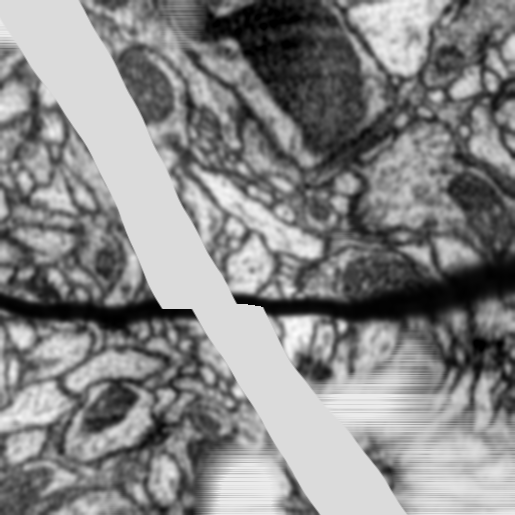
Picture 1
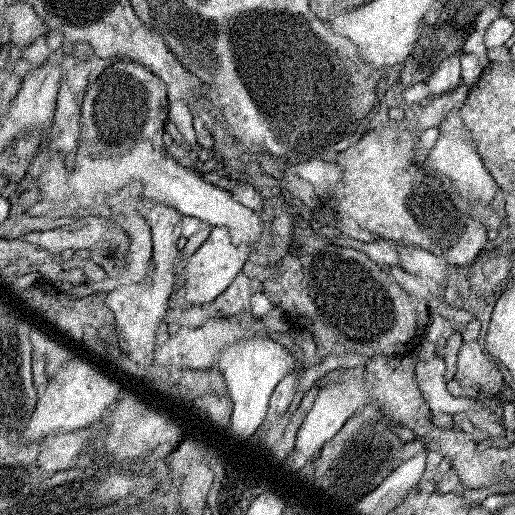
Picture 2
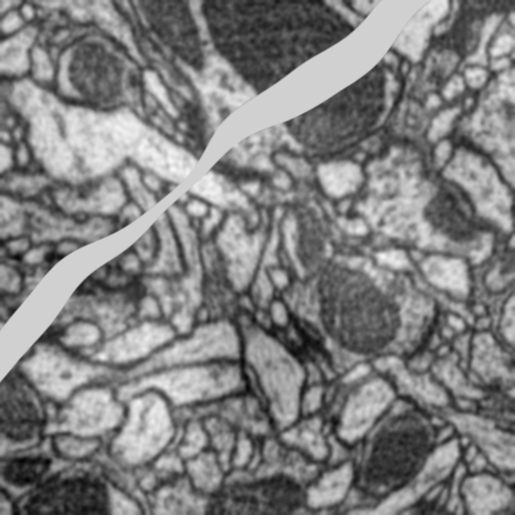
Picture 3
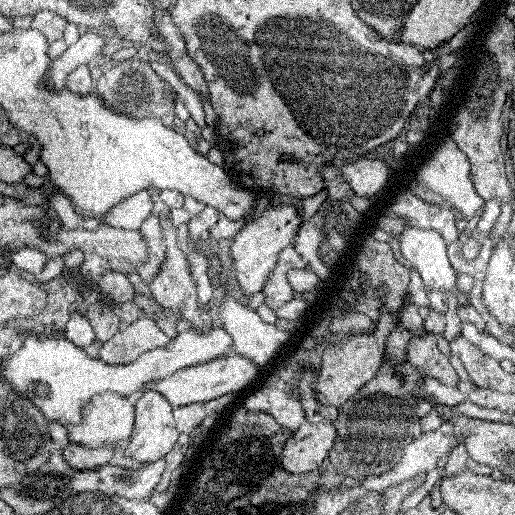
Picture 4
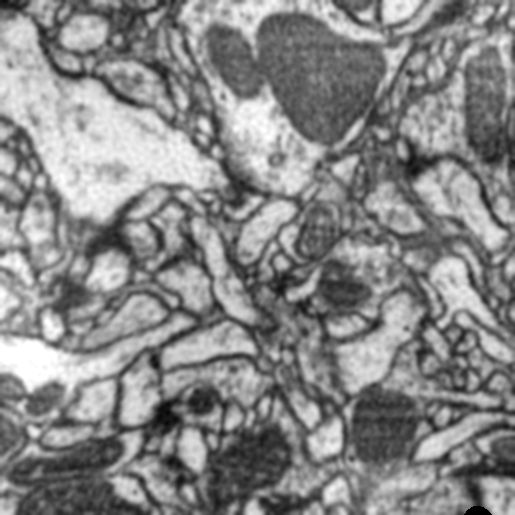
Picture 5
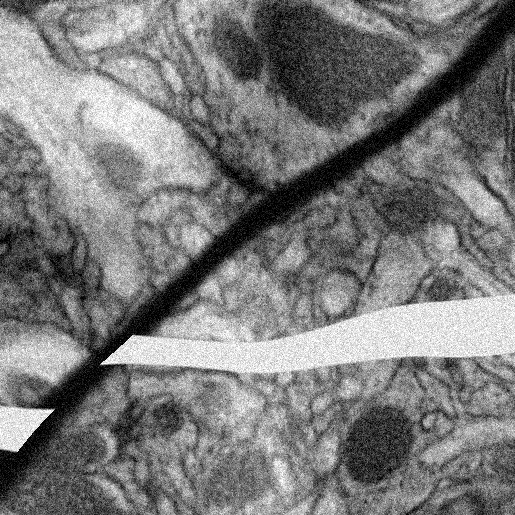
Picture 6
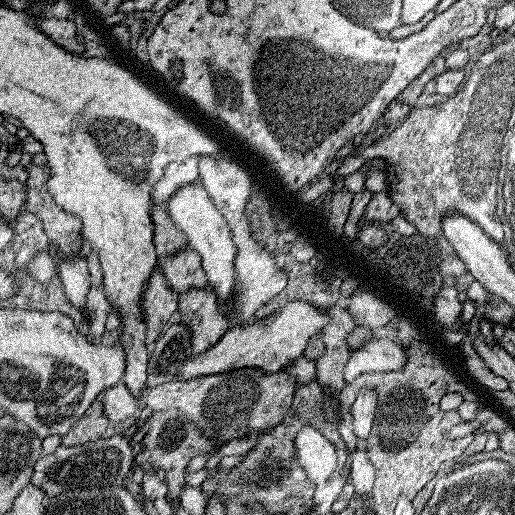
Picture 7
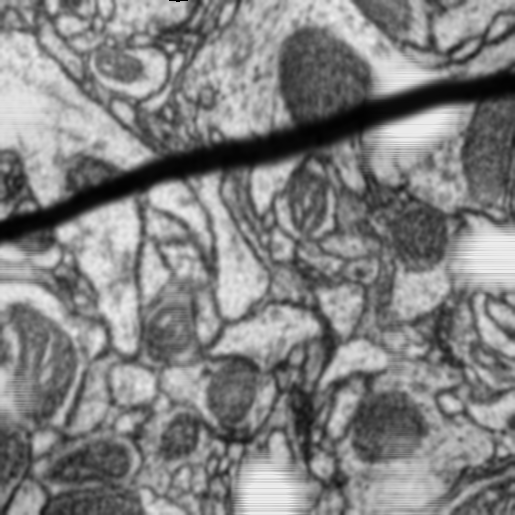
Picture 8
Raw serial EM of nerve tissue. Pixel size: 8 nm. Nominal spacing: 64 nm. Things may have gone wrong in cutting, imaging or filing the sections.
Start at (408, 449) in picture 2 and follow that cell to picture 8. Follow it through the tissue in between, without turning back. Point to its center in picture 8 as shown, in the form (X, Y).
(494, 415)

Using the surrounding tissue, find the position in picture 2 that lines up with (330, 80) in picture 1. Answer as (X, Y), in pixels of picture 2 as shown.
(305, 88)

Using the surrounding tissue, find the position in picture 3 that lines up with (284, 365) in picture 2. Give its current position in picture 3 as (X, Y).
(304, 379)

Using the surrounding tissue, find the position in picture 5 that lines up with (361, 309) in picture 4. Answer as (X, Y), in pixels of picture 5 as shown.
(370, 319)

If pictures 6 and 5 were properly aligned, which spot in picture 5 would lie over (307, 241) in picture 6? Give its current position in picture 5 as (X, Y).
(320, 281)

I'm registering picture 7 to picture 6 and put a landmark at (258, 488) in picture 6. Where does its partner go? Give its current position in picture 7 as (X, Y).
(287, 478)

